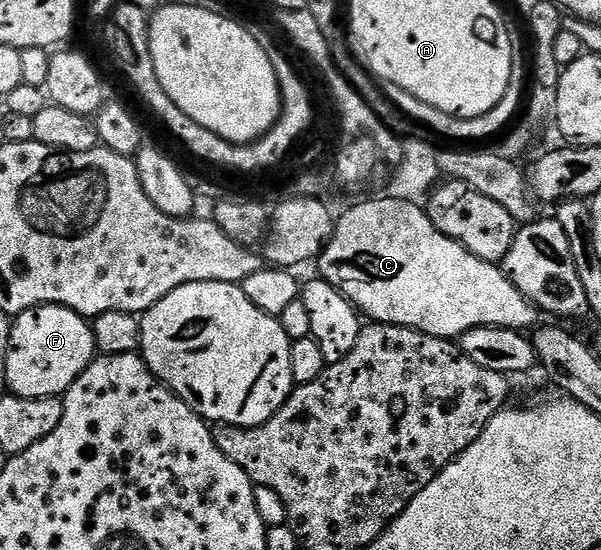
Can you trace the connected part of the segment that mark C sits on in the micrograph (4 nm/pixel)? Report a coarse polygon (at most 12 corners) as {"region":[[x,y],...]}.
{"region":[[382,195],[315,265],[368,320],[529,331],[504,268]]}

